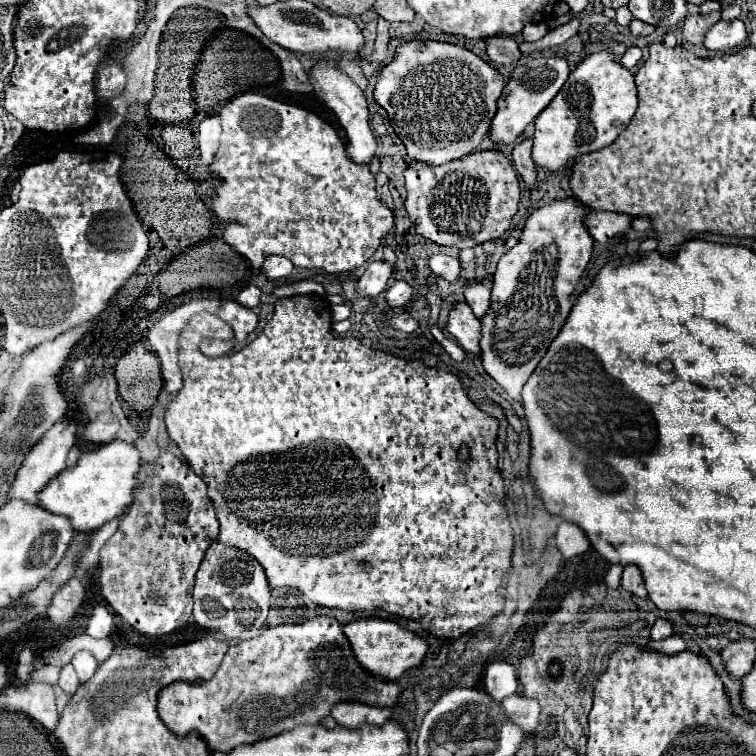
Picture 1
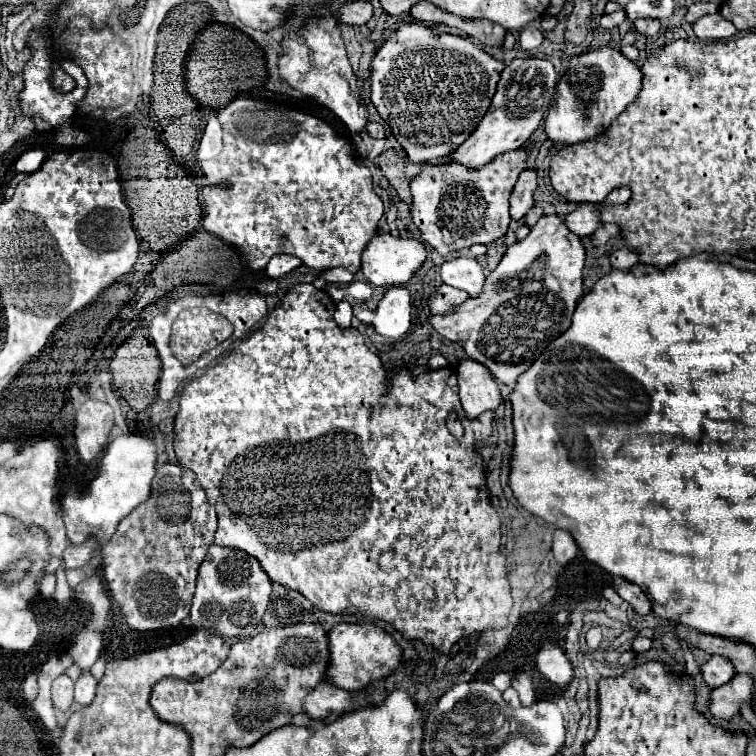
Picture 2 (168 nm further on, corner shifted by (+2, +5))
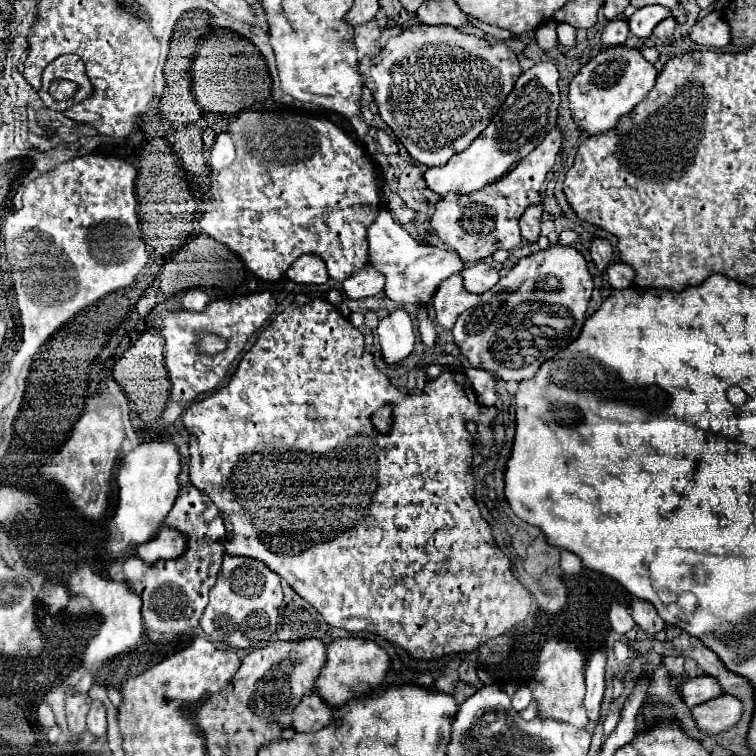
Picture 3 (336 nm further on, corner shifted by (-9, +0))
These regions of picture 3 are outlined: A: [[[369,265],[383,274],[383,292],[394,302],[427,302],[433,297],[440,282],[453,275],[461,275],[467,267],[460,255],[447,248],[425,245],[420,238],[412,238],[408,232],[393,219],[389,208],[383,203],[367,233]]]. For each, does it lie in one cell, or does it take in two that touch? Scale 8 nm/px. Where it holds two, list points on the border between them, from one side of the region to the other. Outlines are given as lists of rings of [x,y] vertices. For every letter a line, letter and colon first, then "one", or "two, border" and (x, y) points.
A: one

